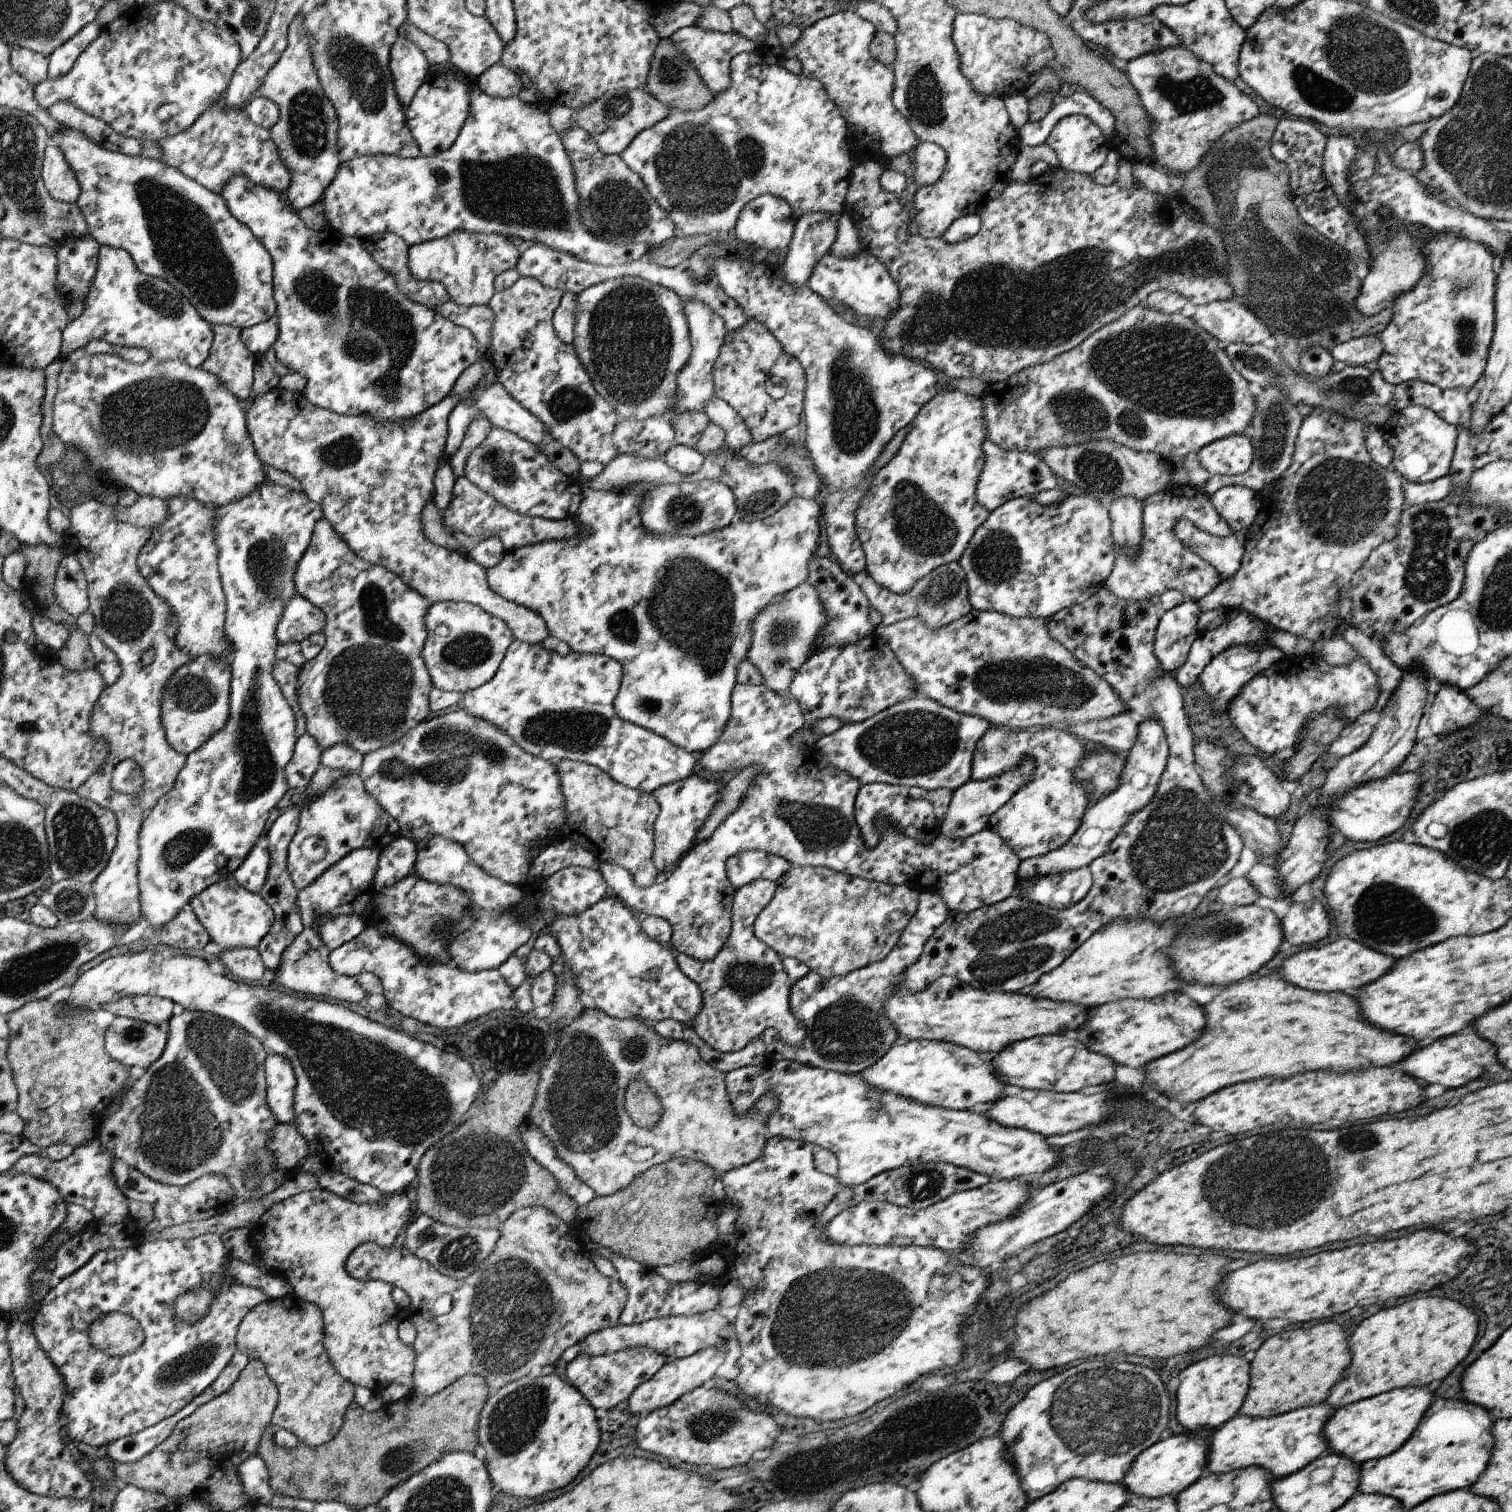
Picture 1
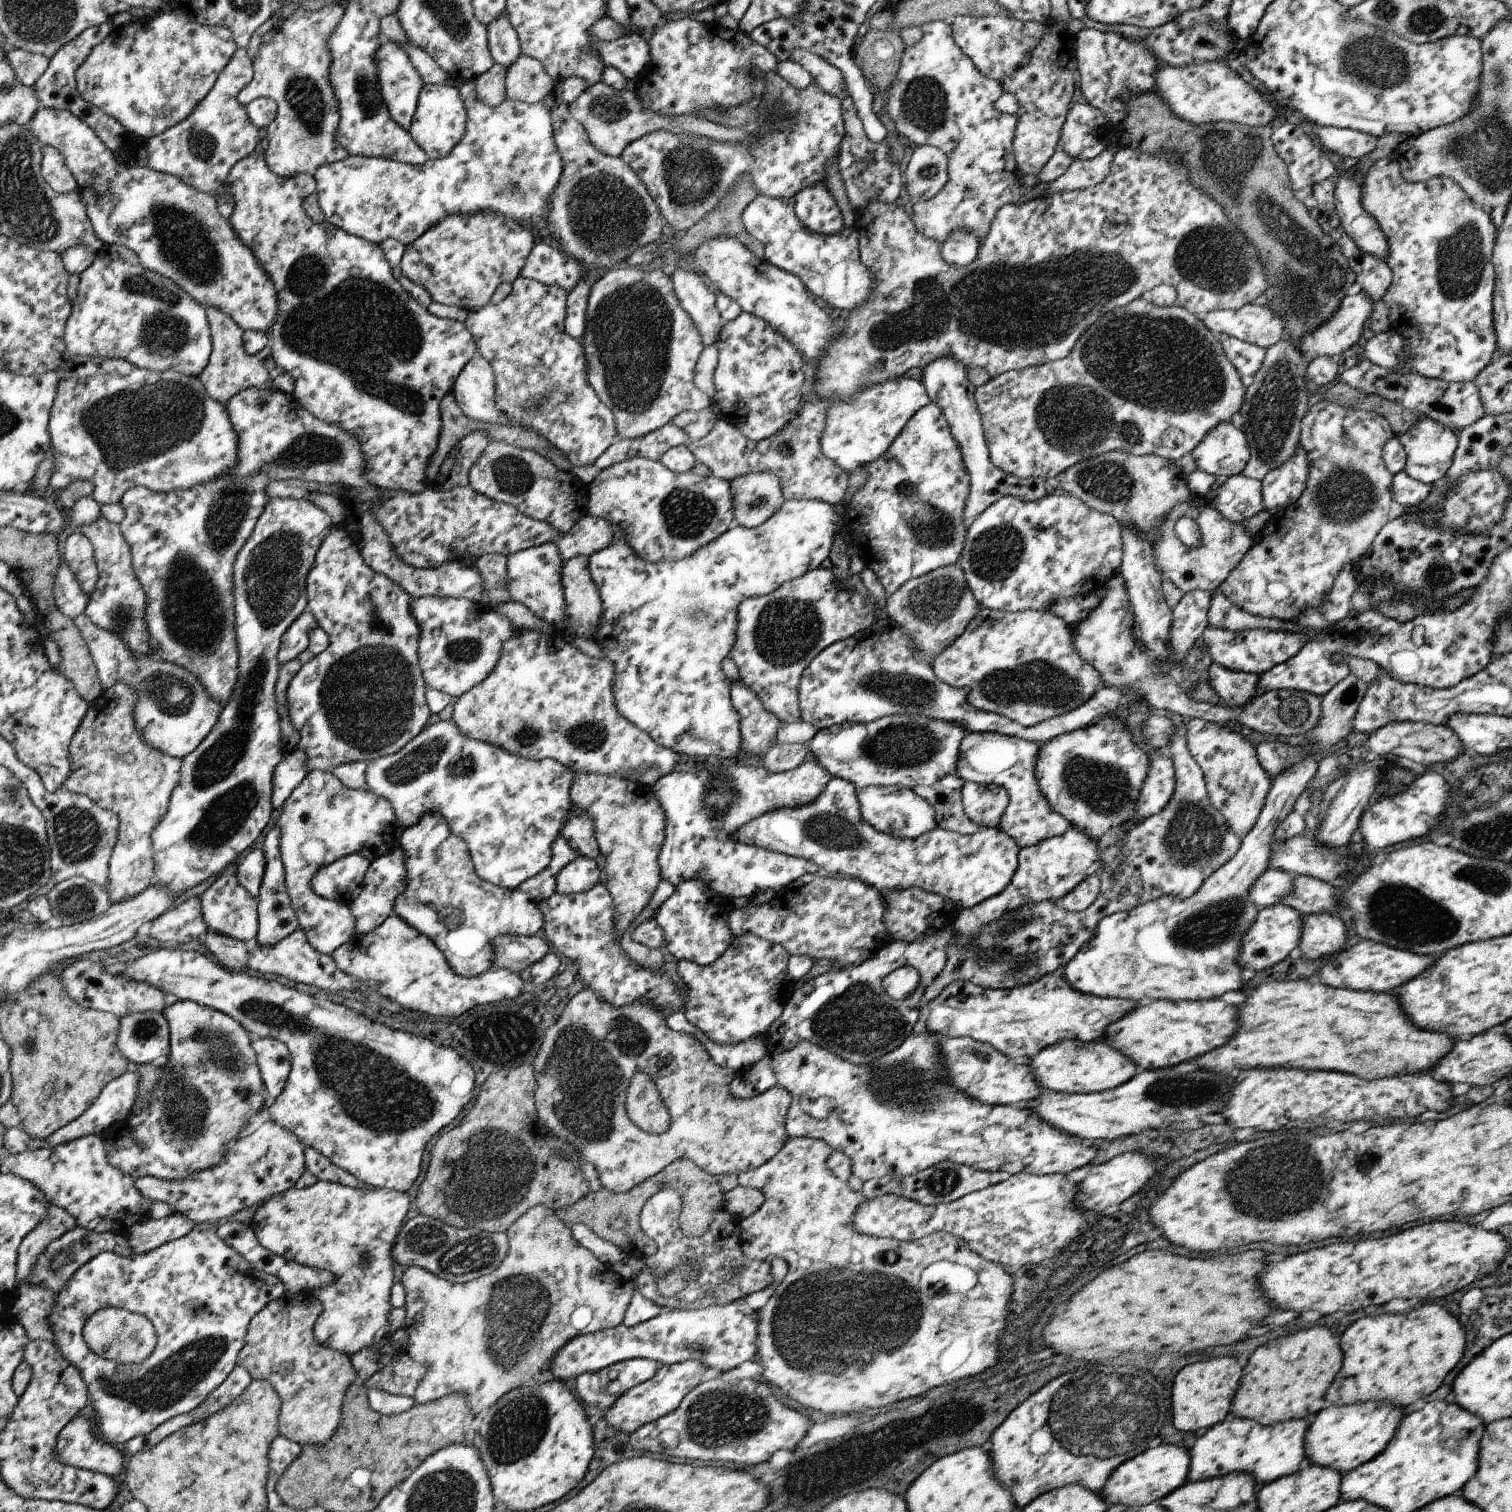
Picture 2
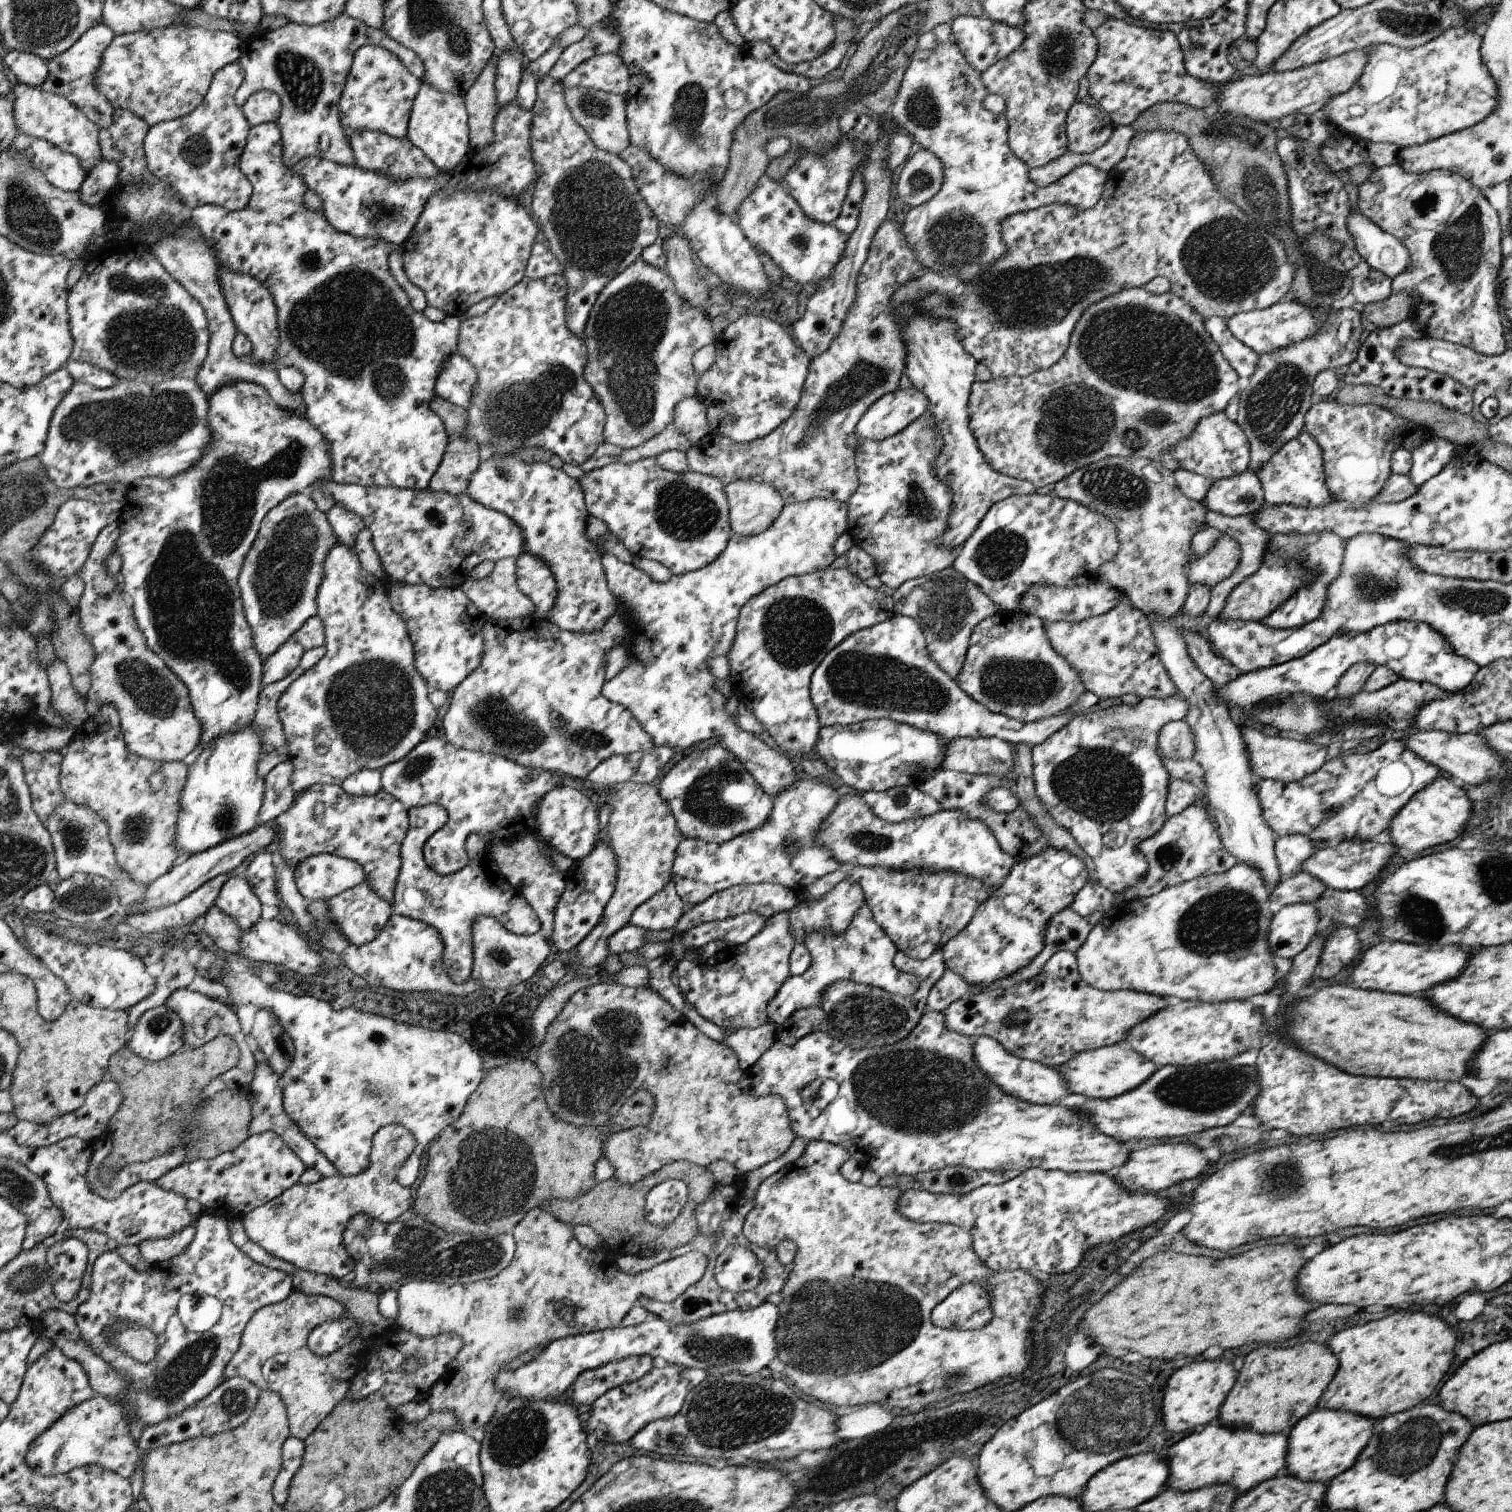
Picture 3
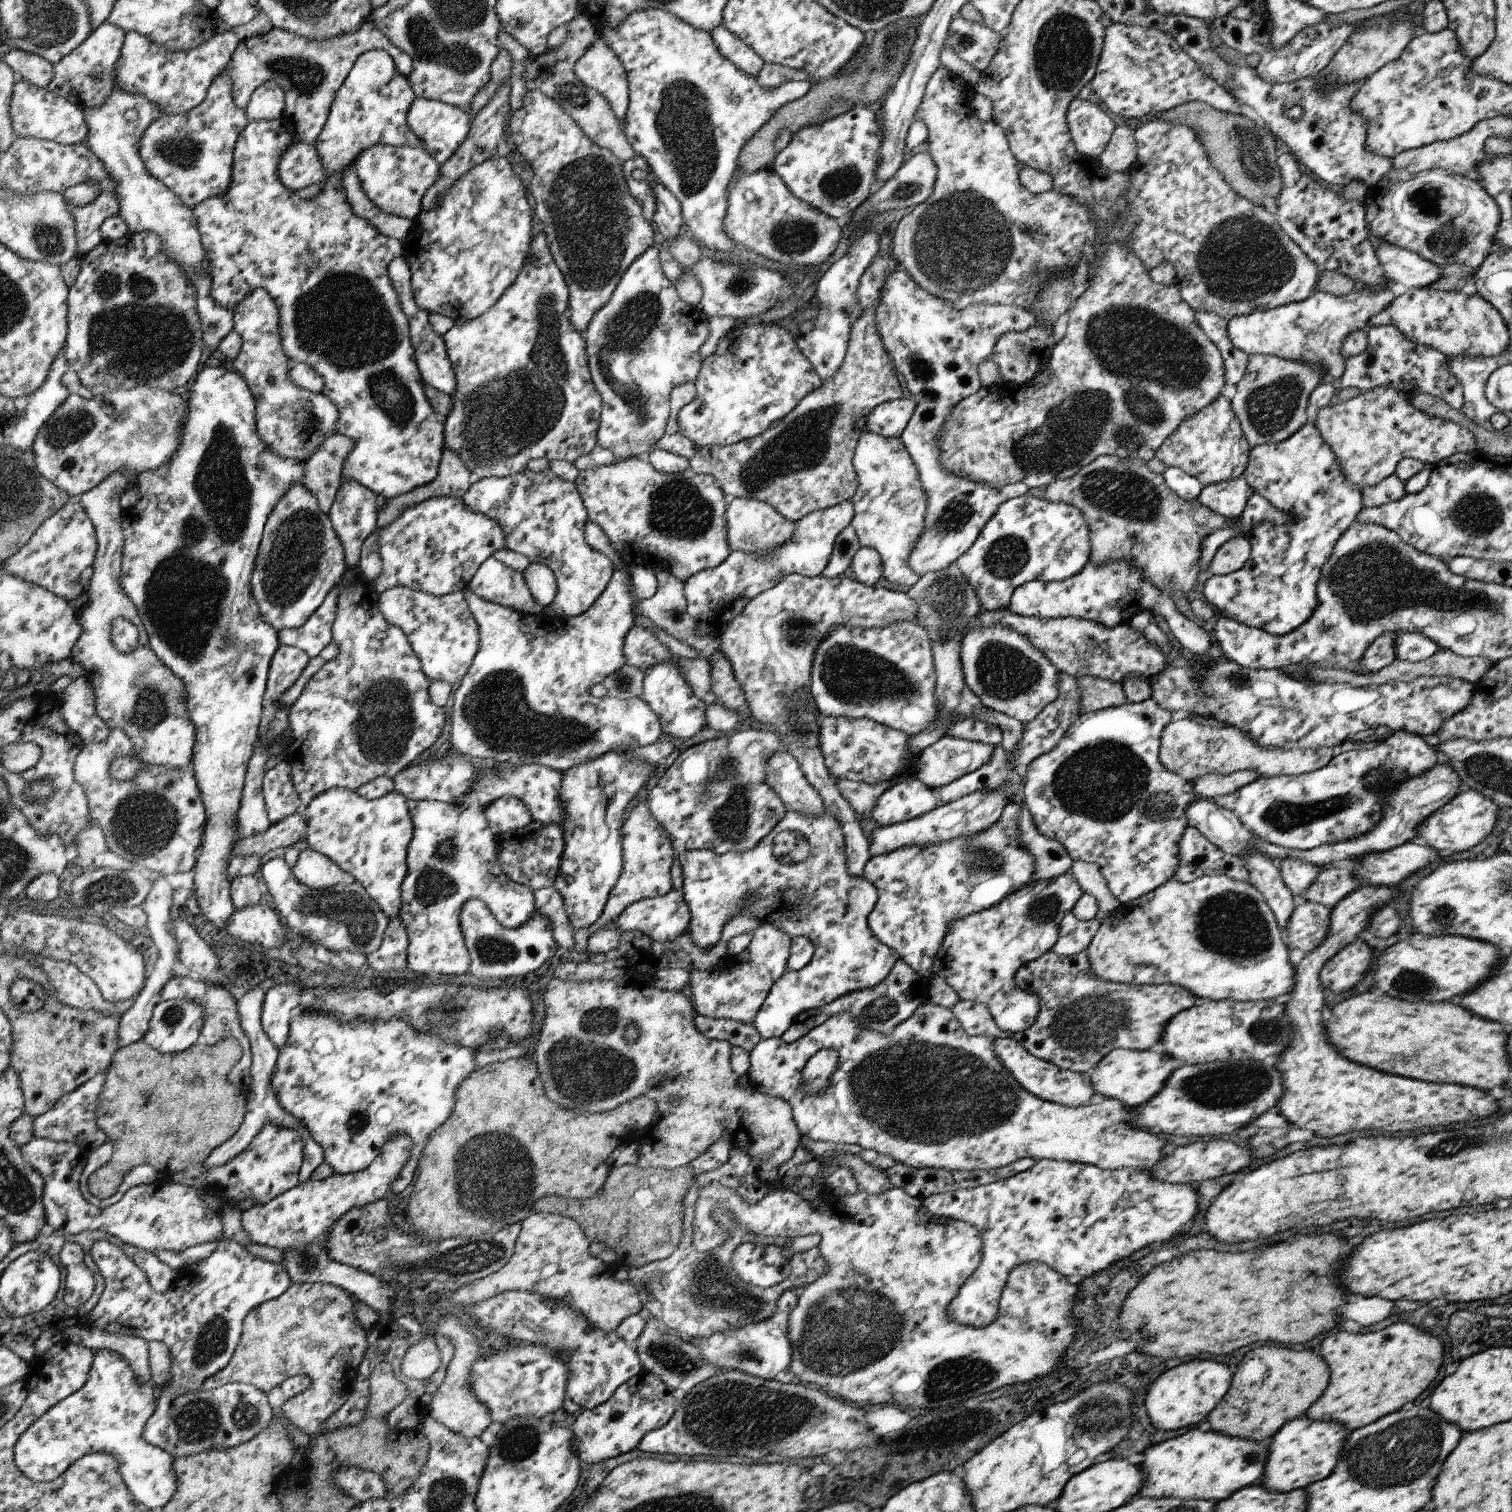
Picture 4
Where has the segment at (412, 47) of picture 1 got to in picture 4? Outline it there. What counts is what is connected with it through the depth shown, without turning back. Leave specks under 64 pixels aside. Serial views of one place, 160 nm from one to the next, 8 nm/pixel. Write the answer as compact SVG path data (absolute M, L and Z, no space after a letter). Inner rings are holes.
M373 49L363 53L358 60L354 62L353 68L349 72L345 83L339 88L337 96L334 98L333 104L330 106L329 116L326 118L323 130L318 134L317 151L318 157L322 161L324 168L323 188L315 196L309 199L301 199L290 191L286 186L283 186L277 176L277 166L286 146L291 142L289 132L283 126L281 118L273 120L251 121L245 125L237 140L233 152L232 174L230 176L230 186L225 193L216 197L206 198L205 201L199 202L193 208L194 218L197 220L198 233L200 234L203 250L207 258L207 266L210 270L211 278L211 298L219 306L234 312L234 306L240 303L246 295L253 290L261 287L270 294L274 302L278 305L278 323L281 327L282 349L285 351L287 358L291 360L290 365L295 363L308 364L321 378L323 386L321 393L327 395L331 402L338 407L338 424L337 434L346 436L352 440L352 451L349 456L346 456L342 462L340 470L341 477L347 477L362 483L371 492L374 492L378 498L390 499L398 497L405 493L411 493L417 488L427 486L438 474L438 466L441 464L444 444L444 424L443 421L434 413L434 409L430 406L429 400L426 398L423 390L423 382L420 376L418 367L416 366L415 350L410 342L410 327L406 315L400 308L398 301L399 294L394 289L394 285L390 282L389 264L395 257L401 257L402 243L398 240L387 238L379 234L375 227L372 227L365 219L359 218L350 209L350 203L346 201L345 190L342 187L343 171L353 166L354 160L362 153L362 150L373 145L391 145L398 147L407 145L410 147L421 147L422 139L420 139L414 131L407 126L406 114L410 110L411 104L414 102L414 91L410 83L404 75L400 75L390 54L383 49ZM304 250L310 250L313 256L317 259L317 266L309 269L302 264L302 259L299 254Z

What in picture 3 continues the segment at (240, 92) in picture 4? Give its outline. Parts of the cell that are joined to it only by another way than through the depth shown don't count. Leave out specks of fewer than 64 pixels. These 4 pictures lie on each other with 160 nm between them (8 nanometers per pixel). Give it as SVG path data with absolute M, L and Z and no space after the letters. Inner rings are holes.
M344 12L332 21L315 26L287 22L275 30L253 34L244 41L236 60L244 77L234 94L235 104L241 107L250 94L261 89L278 94L282 110L276 123L282 135L282 162L287 168L310 156L329 159L339 165L354 165L338 106L354 53L365 45L391 51L415 78L421 79L425 73L423 62L412 50L395 42L381 29L368 27Z

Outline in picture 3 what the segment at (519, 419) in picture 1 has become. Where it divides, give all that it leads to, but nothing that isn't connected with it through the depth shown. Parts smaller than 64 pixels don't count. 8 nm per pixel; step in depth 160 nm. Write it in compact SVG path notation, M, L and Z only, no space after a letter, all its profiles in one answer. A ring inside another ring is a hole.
M451 353L437 376L434 394L465 409L470 404L470 394L477 382L477 368L459 353Z

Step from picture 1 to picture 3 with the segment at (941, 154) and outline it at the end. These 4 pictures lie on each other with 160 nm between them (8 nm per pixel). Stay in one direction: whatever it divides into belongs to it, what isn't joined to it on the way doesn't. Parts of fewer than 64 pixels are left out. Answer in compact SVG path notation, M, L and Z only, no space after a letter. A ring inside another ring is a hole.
M916 147L905 159L892 196L907 206L916 207L939 190L941 181L942 162L927 149Z

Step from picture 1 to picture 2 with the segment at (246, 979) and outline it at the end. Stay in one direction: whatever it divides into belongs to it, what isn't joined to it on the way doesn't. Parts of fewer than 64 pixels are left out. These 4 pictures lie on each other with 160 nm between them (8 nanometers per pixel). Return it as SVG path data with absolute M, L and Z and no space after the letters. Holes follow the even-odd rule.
M212 930L205 932L202 942L222 967L232 971L247 969L247 957L252 949L250 943Z

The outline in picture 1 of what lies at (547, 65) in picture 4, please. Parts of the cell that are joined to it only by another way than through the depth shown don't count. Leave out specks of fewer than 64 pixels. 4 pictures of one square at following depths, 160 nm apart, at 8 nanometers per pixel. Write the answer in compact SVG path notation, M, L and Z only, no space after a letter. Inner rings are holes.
M622 87L611 88L597 100L577 110L561 104L551 104L549 115L550 125L557 132L575 123L579 128L587 131L591 140L595 140L597 148L604 155L618 155L643 129L657 124L673 111L644 89L629 90Z

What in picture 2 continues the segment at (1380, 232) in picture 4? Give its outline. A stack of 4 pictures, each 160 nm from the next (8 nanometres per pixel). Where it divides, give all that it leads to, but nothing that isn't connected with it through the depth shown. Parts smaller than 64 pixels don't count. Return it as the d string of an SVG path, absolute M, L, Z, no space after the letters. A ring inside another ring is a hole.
M1392 157L1381 158L1369 166L1361 185L1360 202L1363 210L1377 222L1387 242L1384 262L1392 278L1381 301L1389 310L1390 330L1407 340L1407 360L1395 372L1406 370L1451 384L1472 382L1496 351L1492 318L1492 251L1496 230L1488 210L1471 202L1451 178L1431 178L1425 182L1405 180Z

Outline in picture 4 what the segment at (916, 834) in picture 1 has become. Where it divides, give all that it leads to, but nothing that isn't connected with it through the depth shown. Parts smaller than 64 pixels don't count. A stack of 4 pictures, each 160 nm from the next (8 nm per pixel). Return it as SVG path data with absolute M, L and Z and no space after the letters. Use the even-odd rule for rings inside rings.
M917 778L889 787L875 802L871 818L881 827L914 819L939 804L935 791Z

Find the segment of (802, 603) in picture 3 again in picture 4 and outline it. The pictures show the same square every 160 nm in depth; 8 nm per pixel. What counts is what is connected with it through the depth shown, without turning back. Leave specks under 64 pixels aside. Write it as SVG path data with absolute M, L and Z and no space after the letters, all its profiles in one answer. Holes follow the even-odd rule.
M791 573L783 577L778 584L751 598L743 607L743 610L726 626L721 633L719 651L728 659L738 682L743 686L746 701L749 703L750 716L761 724L773 726L773 730L782 735L786 752L794 756L801 764L807 782L814 787L822 797L824 810L827 811L842 827L842 835L845 839L845 860L851 875L861 877L865 870L866 862L870 860L869 842L863 835L859 823L855 819L854 810L839 794L834 778L826 769L825 759L818 746L819 720L821 716L817 708L806 702L800 694L801 689L809 686L813 658L817 646L826 638L831 629L844 627L884 627L893 623L916 622L916 602L907 596L906 592L887 590L865 586L851 578L849 573L841 574L835 578L804 577L797 573Z

